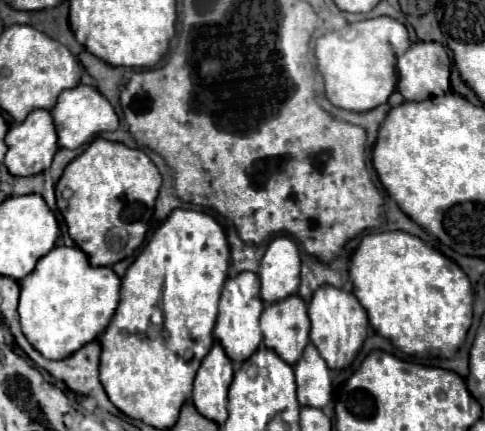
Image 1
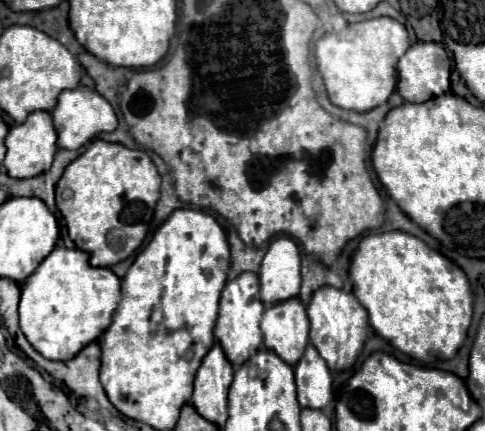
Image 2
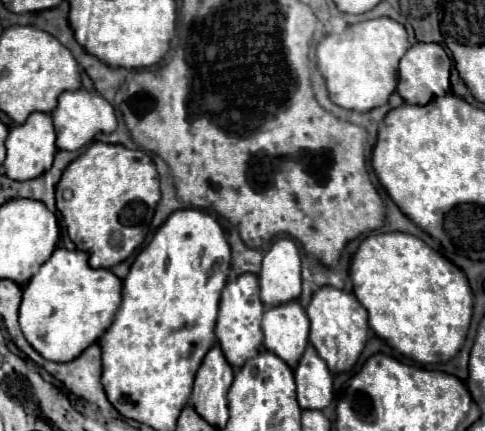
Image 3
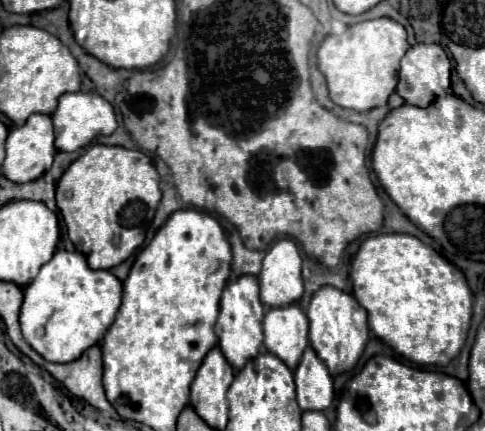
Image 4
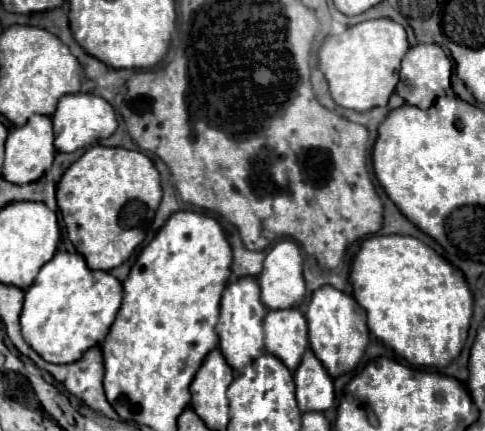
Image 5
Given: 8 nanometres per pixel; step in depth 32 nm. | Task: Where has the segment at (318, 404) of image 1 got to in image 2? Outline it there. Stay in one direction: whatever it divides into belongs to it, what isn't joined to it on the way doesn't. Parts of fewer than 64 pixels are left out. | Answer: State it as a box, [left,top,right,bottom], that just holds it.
[294,344,332,408]

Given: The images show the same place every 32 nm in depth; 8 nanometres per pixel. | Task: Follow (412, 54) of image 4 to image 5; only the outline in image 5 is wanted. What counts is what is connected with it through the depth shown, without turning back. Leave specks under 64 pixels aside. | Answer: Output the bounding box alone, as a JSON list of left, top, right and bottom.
[396,44,452,110]

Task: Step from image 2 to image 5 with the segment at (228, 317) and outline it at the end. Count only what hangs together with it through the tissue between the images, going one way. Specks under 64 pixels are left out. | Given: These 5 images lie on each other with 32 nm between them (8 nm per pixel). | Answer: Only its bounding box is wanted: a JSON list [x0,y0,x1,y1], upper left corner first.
[216,276,266,372]

